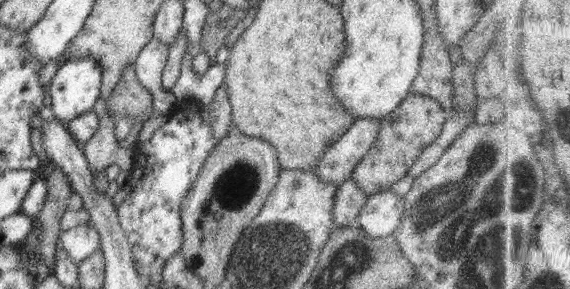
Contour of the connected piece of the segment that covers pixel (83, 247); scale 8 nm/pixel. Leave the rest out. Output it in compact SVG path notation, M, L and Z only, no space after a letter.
M79 225L62 231L59 246L73 259L75 266L100 248L98 232L91 225Z

